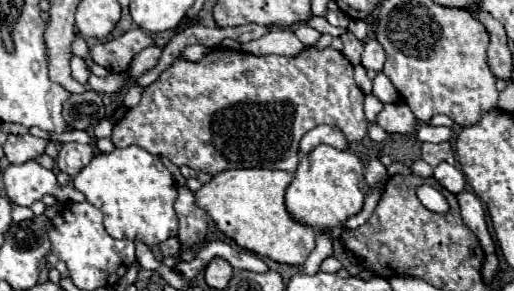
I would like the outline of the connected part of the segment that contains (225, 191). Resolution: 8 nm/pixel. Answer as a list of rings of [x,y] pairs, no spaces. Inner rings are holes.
[[[229,169],[217,173],[195,193],[195,205],[205,209],[217,227],[239,247],[277,263],[303,265],[315,249],[317,231],[291,217],[285,207],[285,189],[293,181],[293,173],[279,169]]]

